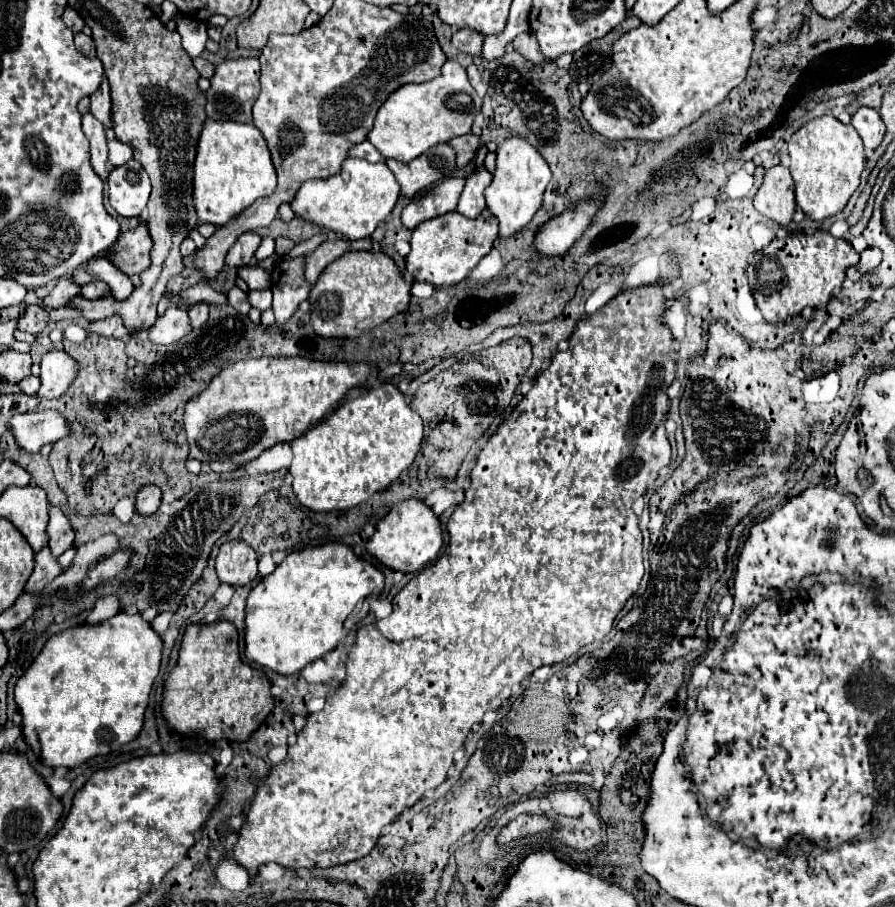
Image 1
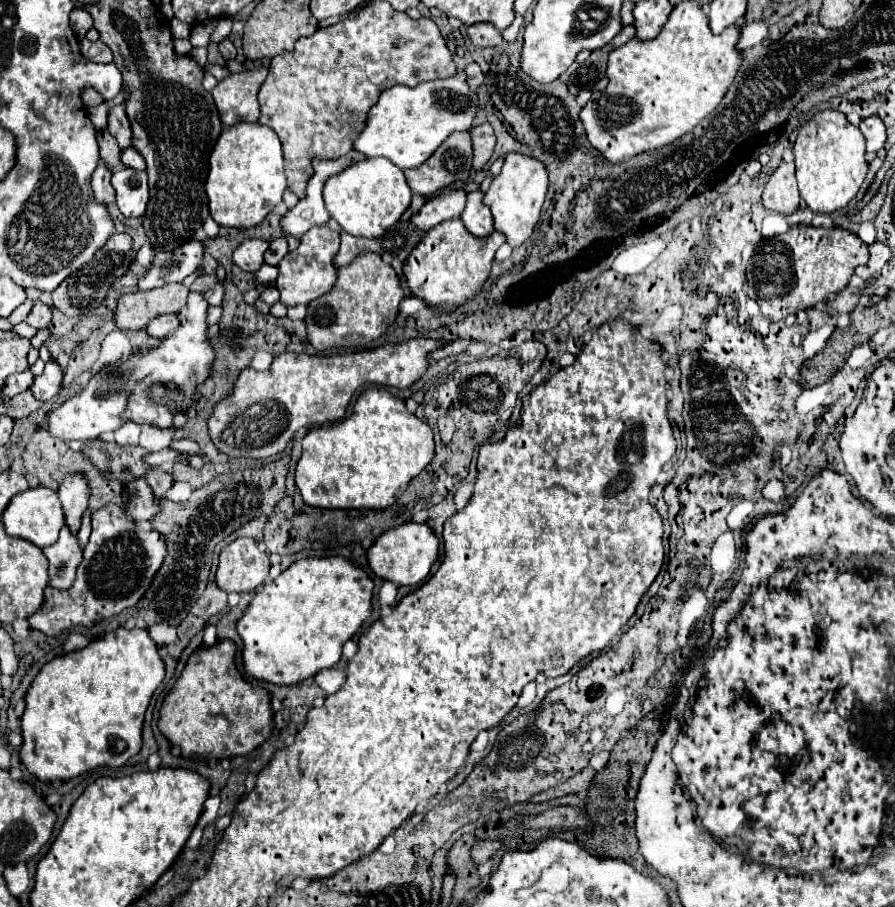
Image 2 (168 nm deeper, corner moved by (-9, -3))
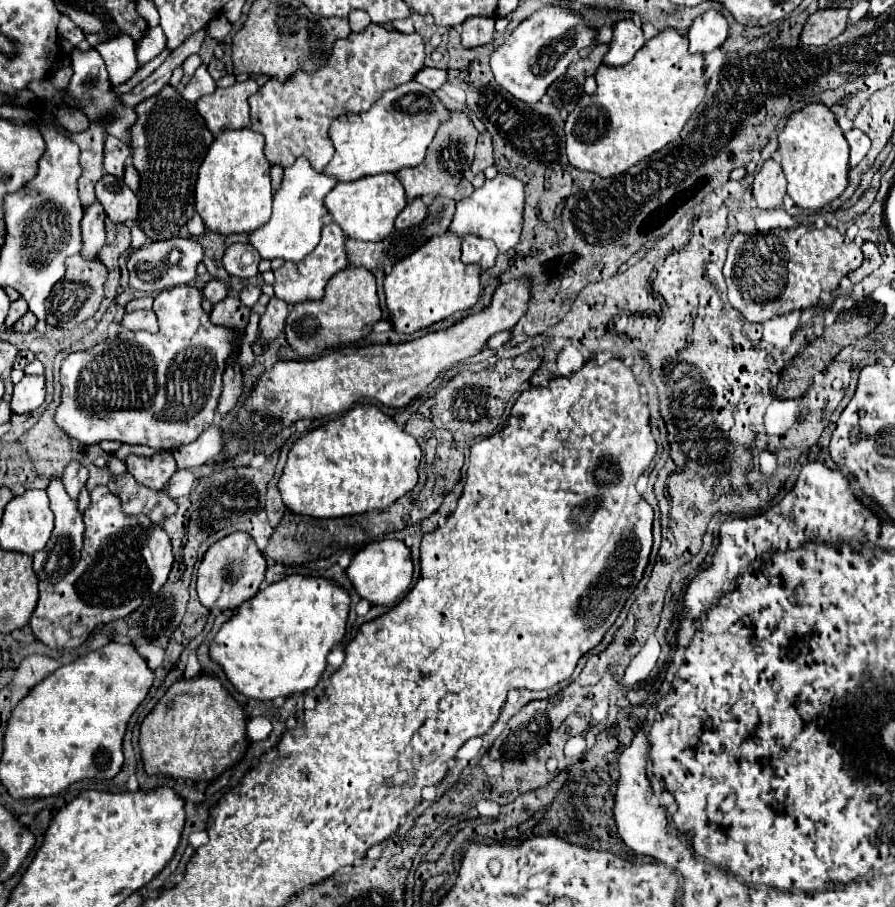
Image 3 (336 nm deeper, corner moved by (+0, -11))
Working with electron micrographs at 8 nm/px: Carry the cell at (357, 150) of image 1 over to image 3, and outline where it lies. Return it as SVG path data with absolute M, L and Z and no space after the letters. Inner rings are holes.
M301 156L293 166L285 168L283 172L283 184L279 192L273 196L273 214L267 224L251 232L251 244L257 248L261 258L273 260L273 258L283 258L283 260L301 260L309 252L315 250L319 244L321 228L327 218L327 210L323 206L323 198L327 192L335 186L337 182L333 176L325 176L325 172L313 170L309 160Z

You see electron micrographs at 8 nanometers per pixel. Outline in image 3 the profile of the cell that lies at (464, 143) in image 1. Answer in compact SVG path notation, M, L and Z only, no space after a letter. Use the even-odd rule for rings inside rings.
M481 132L477 138L477 150L475 150L475 160L471 164L471 172L483 172L487 166L493 164L493 146L491 146L491 136L487 132Z

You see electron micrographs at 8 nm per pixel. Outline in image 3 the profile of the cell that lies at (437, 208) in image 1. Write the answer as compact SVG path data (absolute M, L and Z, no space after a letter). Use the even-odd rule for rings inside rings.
M415 198L413 202L409 202L405 206L405 210L397 216L395 220L395 228L397 230L405 230L405 228L411 228L411 226L417 226L425 220L425 216L429 216L429 210L425 206L425 202L421 202L421 198Z

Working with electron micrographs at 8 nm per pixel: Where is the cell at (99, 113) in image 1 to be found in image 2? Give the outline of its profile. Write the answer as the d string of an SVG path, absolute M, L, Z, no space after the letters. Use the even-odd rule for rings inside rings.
M116 106L116 108L110 110L108 128L114 134L114 138L118 140L118 144L120 144L122 150L126 150L132 144L132 130L130 130L130 122L126 118L124 106Z

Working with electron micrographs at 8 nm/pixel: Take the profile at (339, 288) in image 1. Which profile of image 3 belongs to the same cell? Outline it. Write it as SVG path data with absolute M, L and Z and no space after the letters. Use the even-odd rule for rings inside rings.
M345 268L329 280L325 288L325 296L317 302L305 302L291 306L285 336L289 346L303 358L323 354L327 348L355 344L363 340L373 326L381 320L381 306L377 296L377 280L367 268Z

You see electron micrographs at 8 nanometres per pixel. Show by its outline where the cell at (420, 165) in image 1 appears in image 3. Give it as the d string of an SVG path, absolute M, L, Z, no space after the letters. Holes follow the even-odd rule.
M453 112L451 120L441 124L441 128L437 130L437 136L433 138L431 146L427 148L425 160L417 168L403 168L401 172L395 174L401 180L407 198L413 200L413 198L429 196L429 194L437 196L437 194L441 194L441 190L445 186L457 186L471 168L477 134L479 132L473 128L473 124L469 122L469 118L465 114Z

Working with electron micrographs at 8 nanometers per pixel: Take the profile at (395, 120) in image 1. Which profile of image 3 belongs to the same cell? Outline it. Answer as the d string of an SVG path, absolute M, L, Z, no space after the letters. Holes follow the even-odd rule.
M419 82L401 84L385 92L367 112L359 114L359 120L337 118L331 124L329 136L335 146L335 156L323 172L349 182L369 174L399 172L401 168L419 166L437 128L449 120L449 116L449 108L435 96L435 92Z

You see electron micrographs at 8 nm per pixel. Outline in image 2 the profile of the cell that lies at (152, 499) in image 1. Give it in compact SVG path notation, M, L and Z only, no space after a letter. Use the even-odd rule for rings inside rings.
M148 470L146 472L146 482L150 484L150 488L154 490L154 494L158 496L158 498L162 498L164 494L166 494L166 490L172 486L172 482L174 482L174 478L172 478L172 474L170 472L164 472L164 470Z

